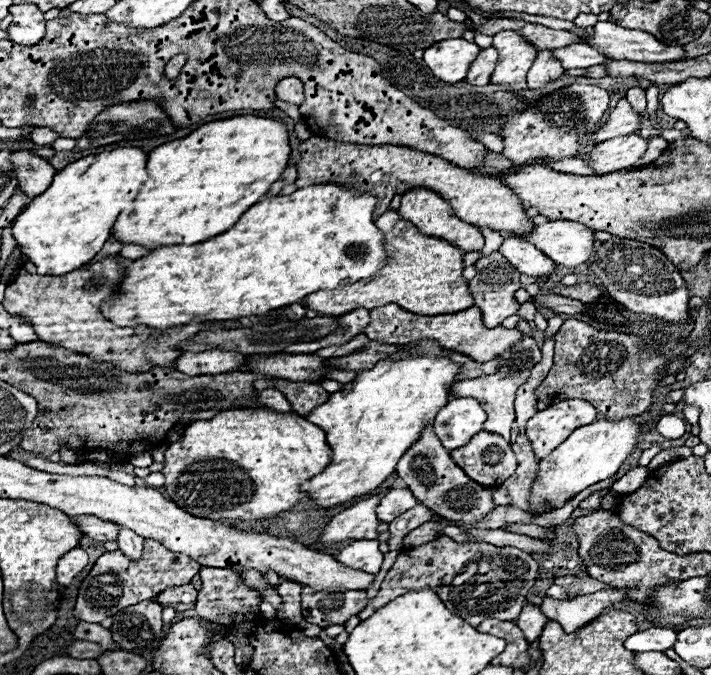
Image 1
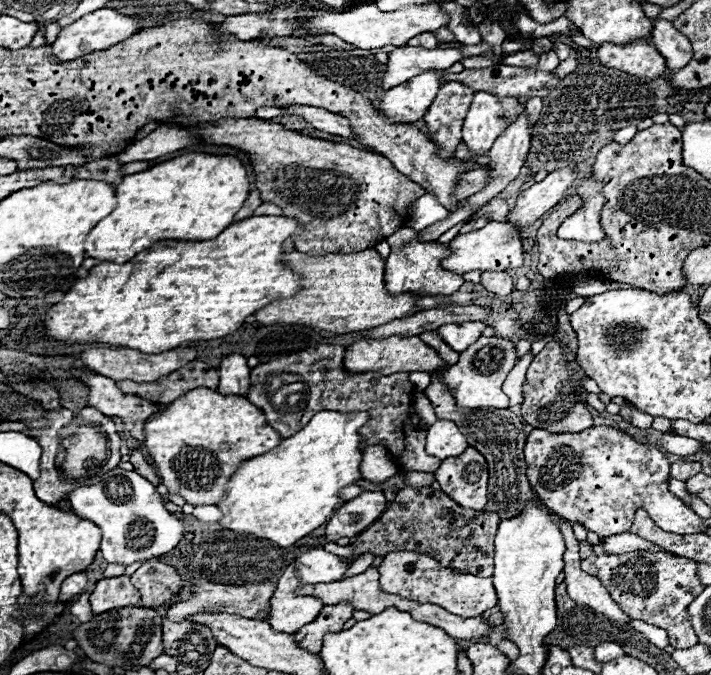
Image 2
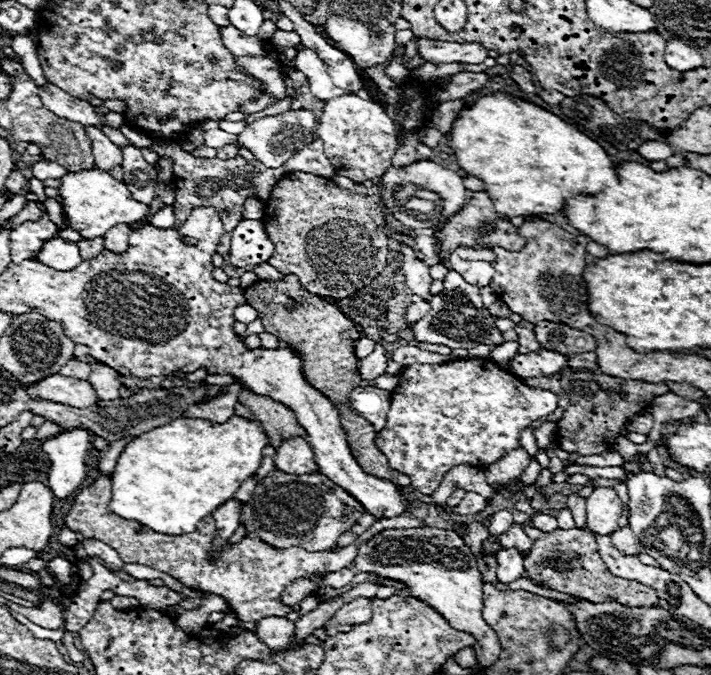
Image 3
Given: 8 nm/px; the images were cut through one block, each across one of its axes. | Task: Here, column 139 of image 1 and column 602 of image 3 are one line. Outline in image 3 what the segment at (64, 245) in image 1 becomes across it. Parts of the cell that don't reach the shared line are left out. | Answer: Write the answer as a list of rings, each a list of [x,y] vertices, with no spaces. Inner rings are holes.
[[[498,92],[492,96],[482,96],[472,106],[466,106],[452,126],[448,144],[456,150],[460,168],[484,180],[484,190],[490,194],[494,208],[508,218],[560,214],[570,196],[594,196],[604,188],[614,188],[620,184],[614,162],[600,144],[552,112],[510,94]]]

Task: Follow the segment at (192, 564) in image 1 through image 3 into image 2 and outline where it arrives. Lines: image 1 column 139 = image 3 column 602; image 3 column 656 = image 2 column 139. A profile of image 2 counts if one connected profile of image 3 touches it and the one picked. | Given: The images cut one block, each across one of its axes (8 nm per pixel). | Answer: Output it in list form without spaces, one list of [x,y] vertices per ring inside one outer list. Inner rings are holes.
[[[126,576],[104,578],[96,584],[94,592],[90,594],[94,616],[98,616],[98,612],[108,612],[110,608],[122,608],[126,604],[138,604],[138,602],[140,594]]]

